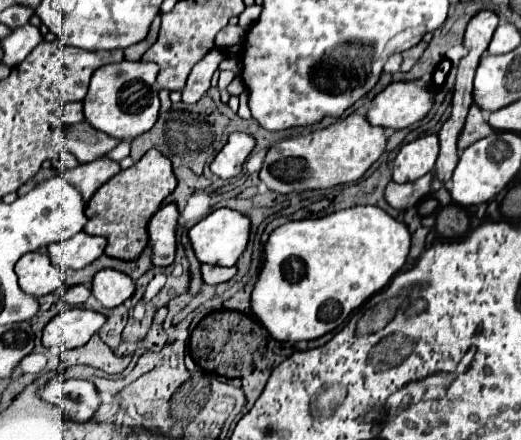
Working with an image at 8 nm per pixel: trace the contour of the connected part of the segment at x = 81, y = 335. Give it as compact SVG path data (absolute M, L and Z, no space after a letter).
M65 309L43 329L43 347L59 347L61 351L83 347L105 323L105 315L91 309Z

